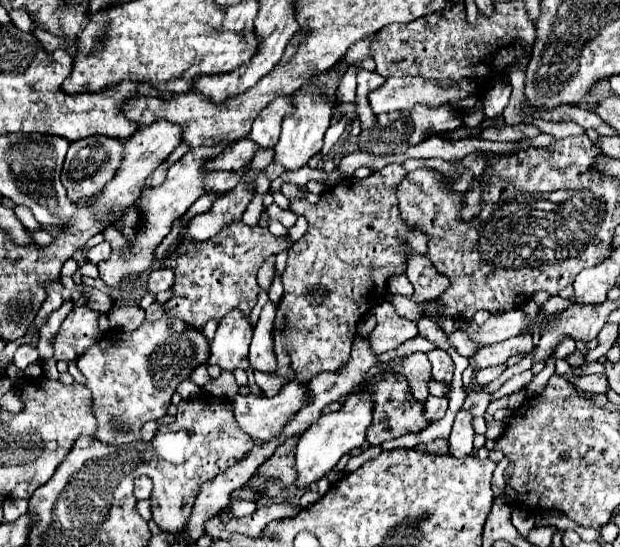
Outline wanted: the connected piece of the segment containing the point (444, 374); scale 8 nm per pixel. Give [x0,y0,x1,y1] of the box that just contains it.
[428,350,454,388]

